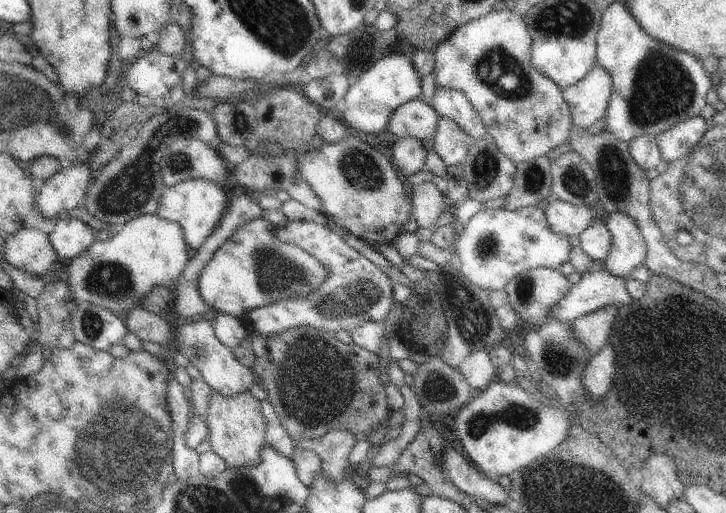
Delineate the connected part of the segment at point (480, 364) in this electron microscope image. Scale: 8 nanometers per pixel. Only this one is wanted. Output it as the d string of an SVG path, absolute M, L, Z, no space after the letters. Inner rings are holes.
M486 350L472 352L472 355L458 370L477 392L482 392L489 388L496 380L498 372Z

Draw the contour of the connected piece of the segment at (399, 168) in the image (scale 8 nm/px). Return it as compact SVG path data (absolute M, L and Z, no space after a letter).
M400 137L392 148L393 168L406 179L423 170L427 158L424 144L418 138Z

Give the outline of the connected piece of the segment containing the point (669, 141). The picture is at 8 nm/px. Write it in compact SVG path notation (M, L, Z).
M699 115L676 124L658 136L658 148L662 160L670 164L685 155L690 156L709 128L709 121Z

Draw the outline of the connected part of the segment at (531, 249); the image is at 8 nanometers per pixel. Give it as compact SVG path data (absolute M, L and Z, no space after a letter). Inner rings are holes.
M538 205L522 206L516 210L484 209L470 218L458 240L453 244L457 270L471 283L486 288L489 293L506 289L506 284L523 271L536 268L559 269L570 261L572 244L568 236L550 230L544 210Z

